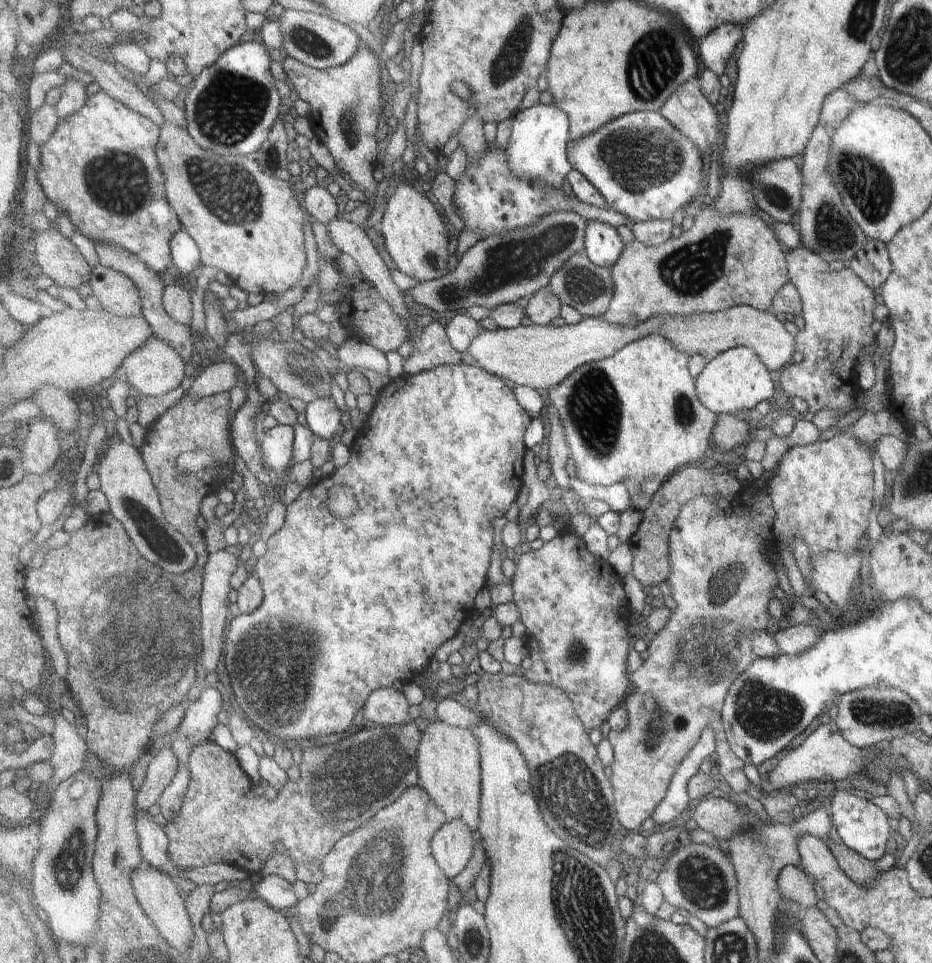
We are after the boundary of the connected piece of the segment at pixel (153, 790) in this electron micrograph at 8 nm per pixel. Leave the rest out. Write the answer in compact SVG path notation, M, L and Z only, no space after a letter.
M163 746L155 754L147 768L144 784L136 796L136 808L138 812L145 811L148 813L153 804L158 804L165 789L173 782L175 776L177 776L179 766L179 760L177 760L177 756L175 756L175 752L171 750L170 746Z

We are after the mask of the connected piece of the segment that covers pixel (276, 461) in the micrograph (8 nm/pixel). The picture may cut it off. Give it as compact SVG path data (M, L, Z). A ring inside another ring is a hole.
M278 424L262 431L261 435L266 466L275 469L280 476L289 462L294 460L296 430L291 425Z

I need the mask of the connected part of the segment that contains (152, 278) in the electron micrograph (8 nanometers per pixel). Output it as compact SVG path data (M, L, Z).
M95 242L94 246L100 259L100 265L124 273L125 276L132 278L134 283L137 284L140 295L142 296L142 314L150 324L153 334L169 341L169 344L172 344L173 348L176 348L186 361L191 360L191 354L195 350L193 338L196 334L189 325L182 325L173 320L173 317L169 316L169 313L165 310L163 297L166 286L163 286L163 282L161 282L158 274L152 271L138 256L135 256L130 249L123 246L115 246L115 244L107 244L107 242Z

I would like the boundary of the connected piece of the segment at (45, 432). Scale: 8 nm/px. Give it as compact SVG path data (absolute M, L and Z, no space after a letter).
M39 417L27 430L25 446L22 446L25 472L28 474L45 474L55 466L59 458L59 442L62 435L50 420Z

